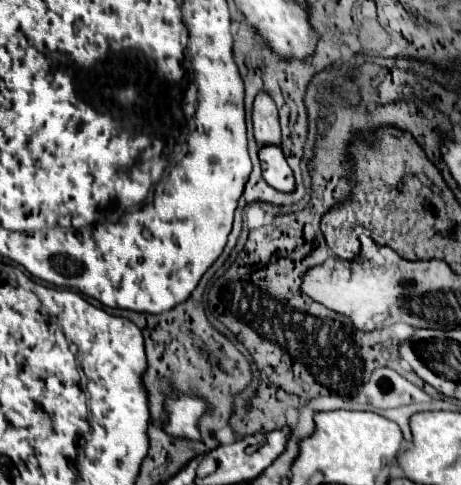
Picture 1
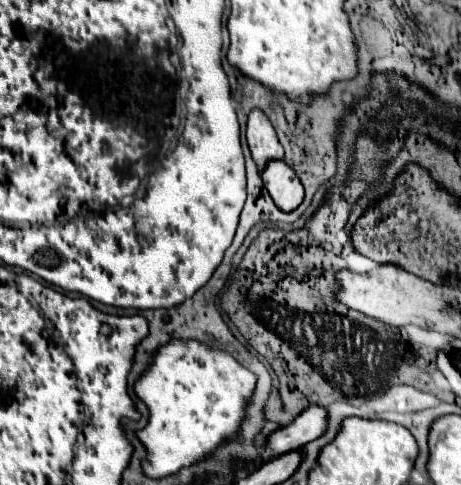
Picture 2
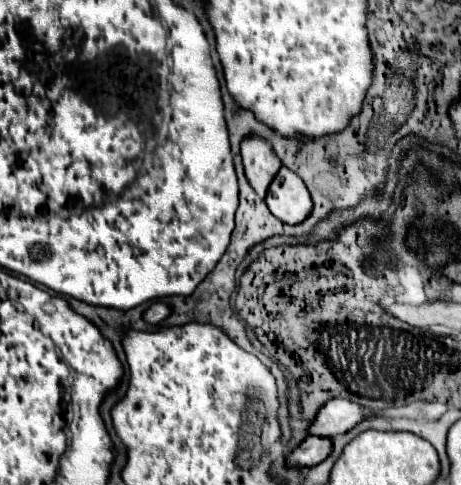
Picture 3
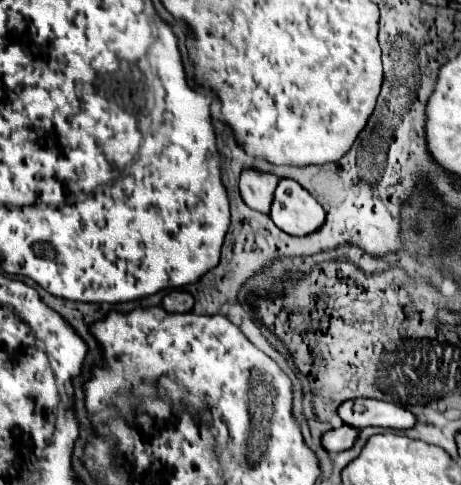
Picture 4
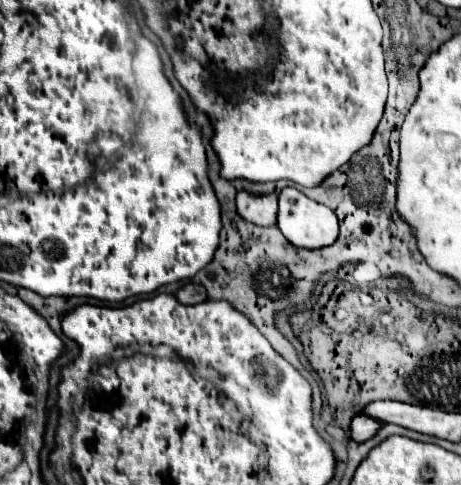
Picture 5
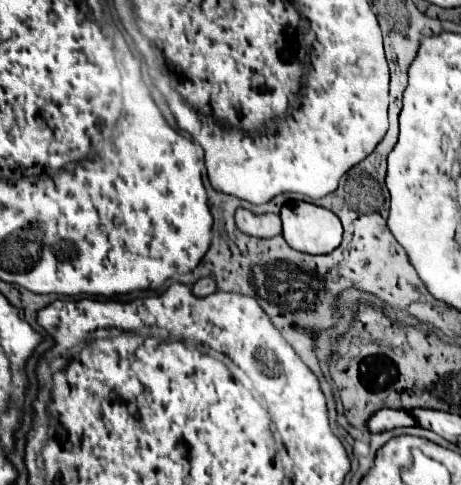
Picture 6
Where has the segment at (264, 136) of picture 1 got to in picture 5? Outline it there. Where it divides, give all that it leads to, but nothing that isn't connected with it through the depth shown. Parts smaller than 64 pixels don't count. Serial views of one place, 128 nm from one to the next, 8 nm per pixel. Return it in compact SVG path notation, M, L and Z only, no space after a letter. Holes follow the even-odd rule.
M240 190L236 196L236 206L240 216L252 220L260 226L274 226L276 224L276 210L278 210L278 196L272 194L250 194L248 190Z

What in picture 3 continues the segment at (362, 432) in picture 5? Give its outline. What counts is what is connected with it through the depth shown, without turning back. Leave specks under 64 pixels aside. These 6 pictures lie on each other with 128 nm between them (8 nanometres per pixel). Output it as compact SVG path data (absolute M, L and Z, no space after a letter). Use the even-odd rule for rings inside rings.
M308 436L298 448L294 448L288 458L286 466L290 468L310 468L320 464L332 450L330 438L318 438L318 436Z

